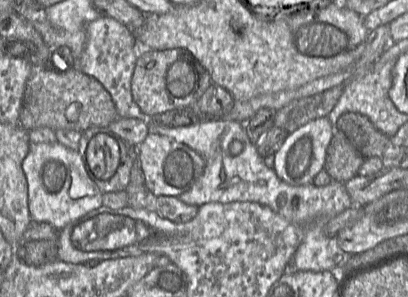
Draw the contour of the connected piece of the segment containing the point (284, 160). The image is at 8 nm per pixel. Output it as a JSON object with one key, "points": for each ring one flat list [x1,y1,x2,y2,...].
{"points":[[326,117,312,120,290,133,274,154,274,171,278,178,292,186,312,184,315,176,324,169,327,147,335,127]]}

